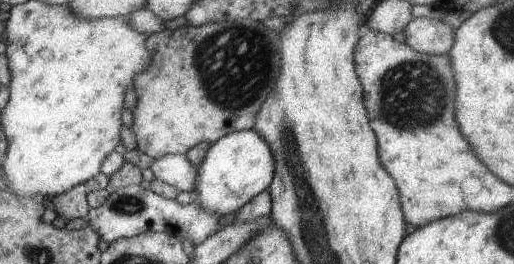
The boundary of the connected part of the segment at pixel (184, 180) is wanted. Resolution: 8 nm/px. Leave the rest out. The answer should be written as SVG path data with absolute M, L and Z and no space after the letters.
M184 154L165 155L156 158L149 167L156 179L165 181L181 191L196 191L195 183L199 182L199 167Z

